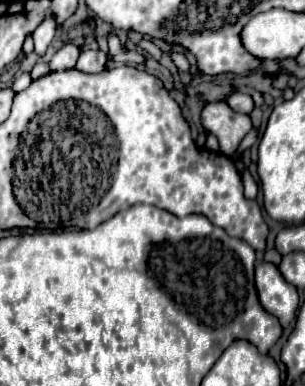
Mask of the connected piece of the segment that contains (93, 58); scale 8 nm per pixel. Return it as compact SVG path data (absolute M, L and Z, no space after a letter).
M81 51L75 69L83 73L101 73L107 69L107 55L103 51Z

